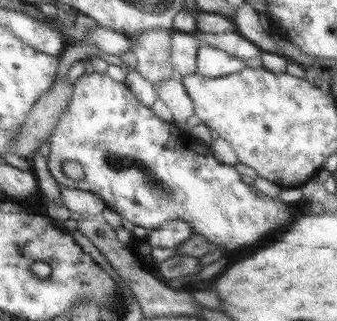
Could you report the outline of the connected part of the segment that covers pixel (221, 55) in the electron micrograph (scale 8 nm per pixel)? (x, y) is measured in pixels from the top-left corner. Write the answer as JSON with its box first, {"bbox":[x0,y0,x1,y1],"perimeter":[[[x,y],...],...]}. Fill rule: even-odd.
{"bbox":[197,44,246,78],"perimeter":[[[202,44],[197,51],[197,73],[204,77],[218,78],[242,72],[246,62],[230,52],[210,44]]]}

